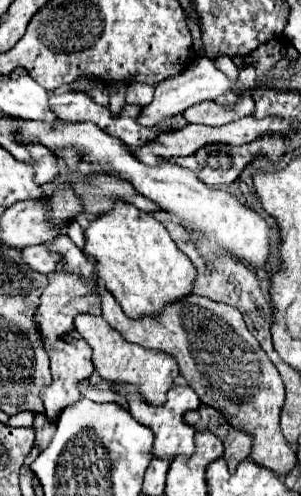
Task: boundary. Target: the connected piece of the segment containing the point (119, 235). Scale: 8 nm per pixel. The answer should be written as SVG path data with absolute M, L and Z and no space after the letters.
M115 201L111 211L89 221L85 233L85 253L93 257L97 279L119 301L123 311L137 319L157 313L165 303L191 293L195 267L173 243L167 229L151 213L125 201Z

